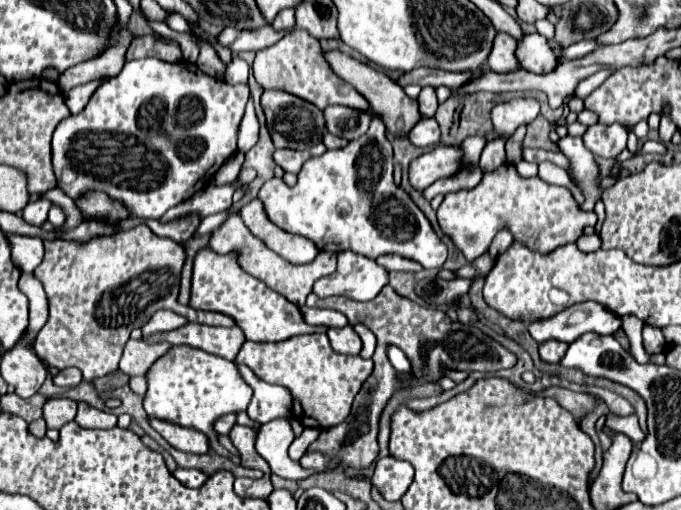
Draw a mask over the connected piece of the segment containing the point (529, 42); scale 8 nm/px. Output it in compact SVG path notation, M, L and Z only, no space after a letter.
M526 34L524 40L518 40L516 58L524 70L534 74L548 74L556 68L556 54L540 34Z

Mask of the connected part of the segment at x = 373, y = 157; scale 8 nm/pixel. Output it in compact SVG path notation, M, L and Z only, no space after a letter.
M372 118L370 128L364 136L350 140L340 150L326 150L318 158L310 158L302 166L294 188L288 188L284 180L272 178L260 188L258 200L262 200L266 216L272 224L276 224L284 232L308 238L310 242L316 244L318 250L328 250L328 252L354 250L372 260L376 260L382 254L400 254L408 260L422 264L426 270L442 268L448 256L446 244L436 236L428 218L412 202L408 192L394 184L392 172L394 172L392 144L386 138L384 122L380 118Z

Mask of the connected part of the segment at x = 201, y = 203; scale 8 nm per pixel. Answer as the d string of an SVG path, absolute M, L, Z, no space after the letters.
M230 185L208 186L202 192L196 192L196 196L192 196L190 200L184 200L182 204L170 208L160 218L160 222L170 222L170 220L186 216L190 212L198 212L200 216L210 216L210 214L222 212L232 206L232 194L235 190L236 188Z

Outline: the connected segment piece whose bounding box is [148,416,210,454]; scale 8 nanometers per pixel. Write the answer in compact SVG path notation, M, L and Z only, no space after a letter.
M148 416L148 422L176 450L192 452L192 454L206 454L210 450L208 438L202 432L196 432L194 428L184 428L180 424L158 420L154 416L152 418Z

